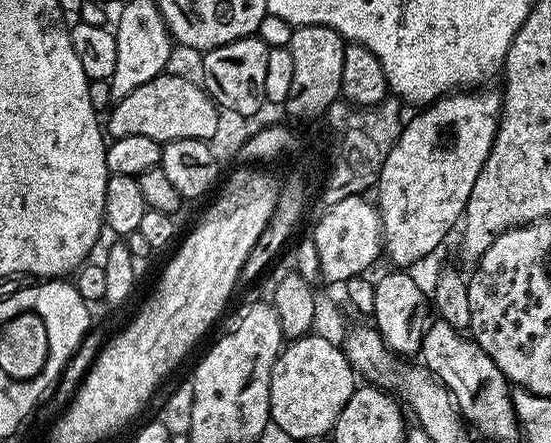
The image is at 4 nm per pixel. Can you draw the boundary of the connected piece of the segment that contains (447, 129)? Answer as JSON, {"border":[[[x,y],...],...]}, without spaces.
{"border":[[[499,90],[471,93],[453,93],[429,103],[421,115],[416,115],[405,122],[402,133],[382,165],[380,181],[374,195],[380,198],[380,230],[382,232],[382,251],[388,259],[400,269],[411,268],[411,263],[432,255],[440,247],[440,242],[452,231],[452,226],[464,218],[466,201],[470,201],[470,189],[478,181],[486,157],[492,152],[496,126],[500,123],[502,95]]]}

